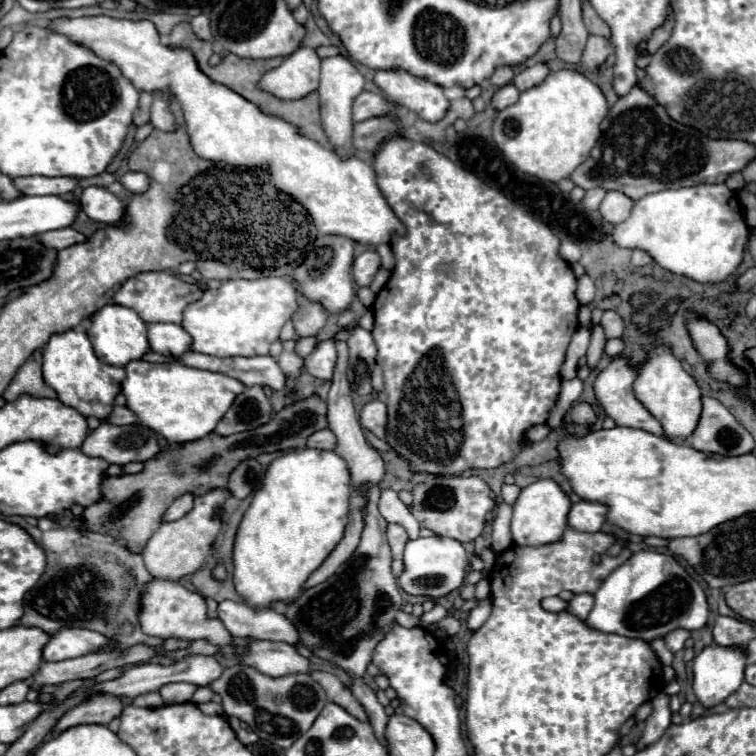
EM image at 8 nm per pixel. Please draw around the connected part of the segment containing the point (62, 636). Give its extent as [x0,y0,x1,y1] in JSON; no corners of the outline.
[43,627,105,661]

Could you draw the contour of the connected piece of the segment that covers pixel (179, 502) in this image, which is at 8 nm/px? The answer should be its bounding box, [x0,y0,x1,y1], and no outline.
[163,495,193,521]

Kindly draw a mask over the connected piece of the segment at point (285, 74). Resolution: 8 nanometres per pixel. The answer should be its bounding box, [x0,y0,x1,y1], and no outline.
[259,47,321,99]

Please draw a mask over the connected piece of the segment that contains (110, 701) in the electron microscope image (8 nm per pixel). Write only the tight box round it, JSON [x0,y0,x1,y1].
[57,693,123,733]

